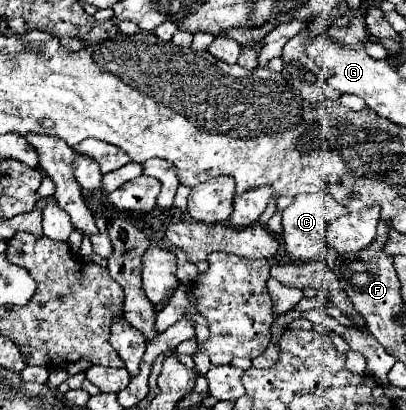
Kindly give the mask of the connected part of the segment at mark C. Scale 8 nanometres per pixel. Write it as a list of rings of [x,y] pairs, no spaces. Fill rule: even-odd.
[[[307,193],[307,195],[297,195],[295,201],[283,211],[283,241],[285,241],[285,251],[295,263],[305,263],[305,261],[323,261],[324,243],[327,245],[327,225],[335,219],[345,215],[347,209],[345,205],[337,203],[331,195],[327,193]]]

